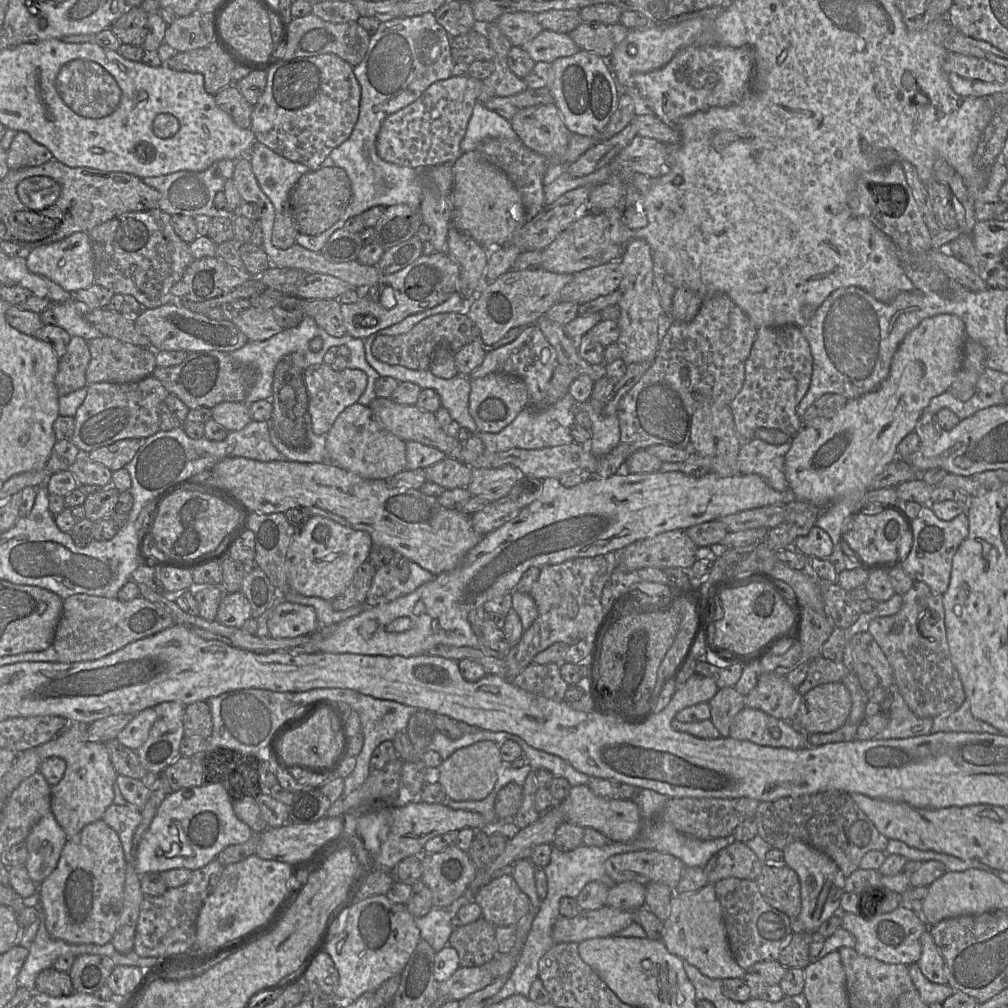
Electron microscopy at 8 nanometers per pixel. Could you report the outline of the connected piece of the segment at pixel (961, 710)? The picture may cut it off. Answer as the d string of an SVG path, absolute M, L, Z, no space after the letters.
M966 699L954 712L945 712L933 718L932 733L937 732L986 732L1002 734L991 724L975 718Z

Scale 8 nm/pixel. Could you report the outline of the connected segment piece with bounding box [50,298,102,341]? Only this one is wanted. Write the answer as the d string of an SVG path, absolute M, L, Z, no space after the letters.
M72 298L56 303L50 301L50 307L56 316L56 325L66 330L70 336L79 336L86 341L101 337L102 334L85 318L85 309Z

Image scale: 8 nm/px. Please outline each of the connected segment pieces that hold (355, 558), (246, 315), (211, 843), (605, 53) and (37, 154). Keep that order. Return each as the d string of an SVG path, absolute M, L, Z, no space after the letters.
M311 515L304 527L293 535L286 555L287 586L307 597L331 601L350 585L359 566L368 560L371 536L329 518Z
M250 306L231 320L247 337L248 341L264 341L284 329L272 312Z
M220 783L182 788L171 792L160 805L136 851L136 870L142 875L175 868L192 871L216 859L225 847L247 842L253 830L241 821L233 808L233 799Z
M581 22L570 35L580 50L609 59L614 49L625 39L628 32L629 29L620 22L615 24Z
M19 131L7 151L7 165L10 170L42 165L52 160L52 152L37 143L24 131Z

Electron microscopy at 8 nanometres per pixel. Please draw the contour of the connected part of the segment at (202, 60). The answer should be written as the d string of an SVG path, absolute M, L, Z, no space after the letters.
M214 42L205 48L176 52L162 65L175 71L202 74L205 90L213 96L233 84L232 71L235 65Z

